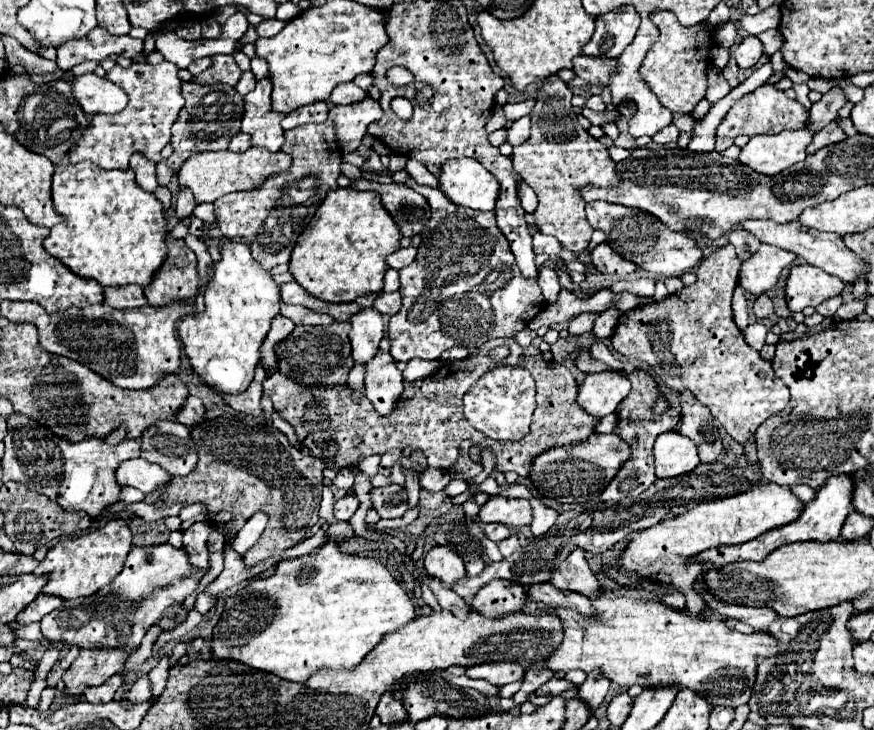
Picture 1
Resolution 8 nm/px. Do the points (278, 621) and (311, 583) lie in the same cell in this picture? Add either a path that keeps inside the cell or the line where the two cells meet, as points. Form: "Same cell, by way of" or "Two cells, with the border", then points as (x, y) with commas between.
Same cell, by way of (297, 607)

